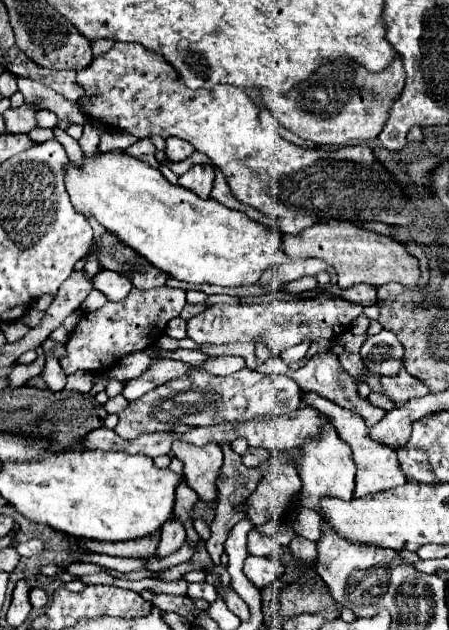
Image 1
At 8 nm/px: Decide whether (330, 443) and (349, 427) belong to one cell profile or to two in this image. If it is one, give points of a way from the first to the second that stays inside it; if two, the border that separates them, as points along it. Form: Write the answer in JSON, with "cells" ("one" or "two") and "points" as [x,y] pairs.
{"cells":"two","points":[[325,417],[332,421],[339,437],[351,448],[352,458],[356,465],[354,498]]}

